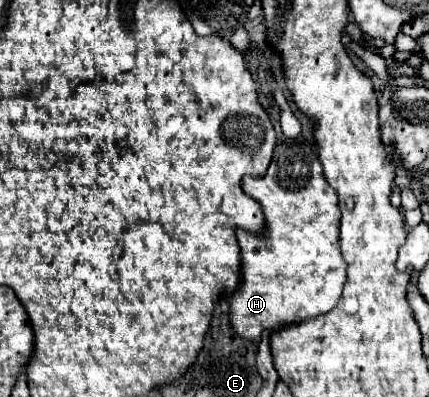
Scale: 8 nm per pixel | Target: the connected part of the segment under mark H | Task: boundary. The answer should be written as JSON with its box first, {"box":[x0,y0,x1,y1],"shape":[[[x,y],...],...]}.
{"box":[224,141,346,341],"shape":[[[284,141],[274,149],[270,169],[262,179],[244,179],[246,195],[262,205],[264,229],[262,233],[238,233],[242,279],[238,289],[224,297],[230,303],[230,327],[236,335],[260,341],[262,331],[280,331],[292,323],[328,313],[340,299],[346,281],[346,263],[340,253],[340,207],[336,191],[322,179],[322,165],[318,163],[316,147],[306,141]]]}

